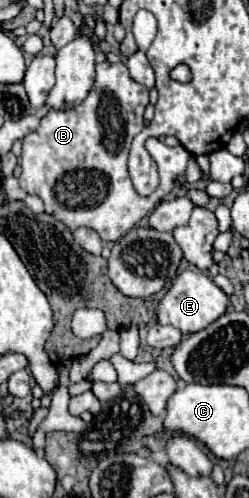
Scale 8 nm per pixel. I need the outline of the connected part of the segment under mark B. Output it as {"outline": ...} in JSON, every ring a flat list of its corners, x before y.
{"outline":[[99,63,95,85,81,105,47,111,39,127,23,137,21,189,41,197,45,213,63,221,71,231,89,227,95,229,103,241,115,243,175,187,191,157,183,145,169,147,161,139,148,139,146,149,157,163,161,183,149,197,135,193,127,169,127,153,133,137,145,127,143,111,147,105,149,89,131,79,125,63]]}

